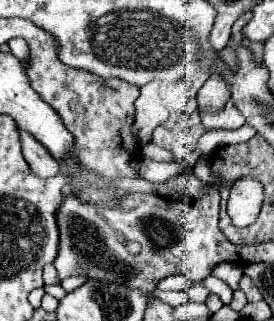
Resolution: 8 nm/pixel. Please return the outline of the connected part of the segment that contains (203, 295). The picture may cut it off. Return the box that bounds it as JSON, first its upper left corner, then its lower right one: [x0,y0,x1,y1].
[188,283,210,303]

